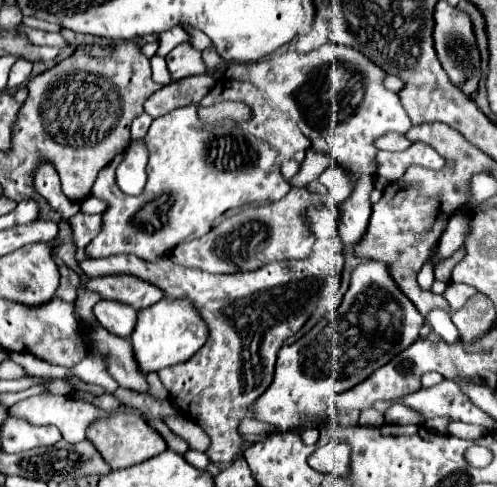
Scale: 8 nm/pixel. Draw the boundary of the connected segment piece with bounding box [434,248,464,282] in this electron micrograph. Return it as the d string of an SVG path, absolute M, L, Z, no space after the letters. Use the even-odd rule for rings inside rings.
M456 250L456 254L452 254L452 258L446 258L442 260L440 264L436 264L434 268L434 274L436 274L436 280L442 280L442 282L450 282L450 272L452 268L464 258L464 250Z

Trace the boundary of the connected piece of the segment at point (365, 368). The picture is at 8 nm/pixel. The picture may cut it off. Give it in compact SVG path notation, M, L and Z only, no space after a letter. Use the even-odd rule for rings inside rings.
M375 260L360 263L351 273L348 292L344 294L336 314L328 312L308 334L304 334L304 338L300 338L298 342L294 342L290 346L280 348L274 382L254 404L256 420L276 426L278 432L286 432L290 428L302 426L304 420L312 418L314 414L322 416L328 408L332 408L332 404L324 402L326 398L332 400L334 394L350 390L352 386L366 380L374 370L384 366L388 360L392 360L398 352L406 350L412 342L416 342L420 326L422 326L420 312L398 290L398 286L394 284L394 280L388 274L388 266Z

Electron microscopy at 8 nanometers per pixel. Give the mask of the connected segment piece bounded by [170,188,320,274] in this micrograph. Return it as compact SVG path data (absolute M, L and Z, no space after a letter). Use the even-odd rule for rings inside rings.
M292 188L278 202L242 210L236 216L226 218L224 222L214 226L202 238L178 244L176 250L170 252L170 260L178 266L200 268L212 274L236 274L236 272L258 270L260 266L276 260L306 258L312 252L314 236L310 236L300 214L304 208L308 208L318 200L320 198L310 194L306 188ZM216 238L218 238L218 254L216 254Z

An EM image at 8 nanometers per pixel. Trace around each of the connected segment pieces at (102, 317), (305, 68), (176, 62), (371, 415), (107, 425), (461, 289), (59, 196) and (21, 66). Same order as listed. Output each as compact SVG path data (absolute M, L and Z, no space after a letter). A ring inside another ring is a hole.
M100 300L92 308L92 314L96 316L96 320L102 328L106 328L108 332L112 332L120 338L130 338L134 326L136 326L136 310L132 310L130 306L120 304L120 302Z
M324 44L308 54L288 50L260 62L232 62L226 70L226 78L244 82L250 80L256 88L266 92L278 110L296 118L300 130L310 138L314 152L328 154L332 162L340 164L352 176L352 194L338 208L338 234L342 240L360 240L372 214L370 192L374 190L376 182L378 154L374 142L388 132L406 134L412 128L412 120L402 108L398 94L386 90L380 82L384 78L384 70L348 46ZM352 84L364 84L362 102L354 108Z
M188 42L178 44L166 56L166 62L168 62L168 70L172 74L172 80L180 80L180 78L194 76L194 74L204 74L204 70L206 70L200 50L192 48Z
M373 408L365 409L361 412L358 420L359 426L368 426L377 428L385 423L384 414L374 410Z
M136 414L100 418L100 422L92 422L92 426L88 426L86 438L100 450L102 458L112 466L112 470L140 464L166 450L166 442L160 438L160 434L156 434L142 418L136 418Z
M452 282L452 284L448 284L448 288L446 288L446 292L444 292L444 298L448 298L448 304L450 304L452 310L460 310L474 292L476 292L476 290L472 290L470 286L454 284L454 282Z
M38 164L40 166L40 176L34 176L34 188L36 192L50 204L50 208L54 212L58 212L62 218L70 218L72 214L76 214L78 204L70 202L68 198L64 198L62 190L60 190L60 178L56 174L56 168L52 164Z
M18 60L12 70L10 70L10 78L8 78L8 90L14 90L18 88L20 84L24 84L28 78L30 78L30 72L32 72L32 66L26 66L24 60Z

